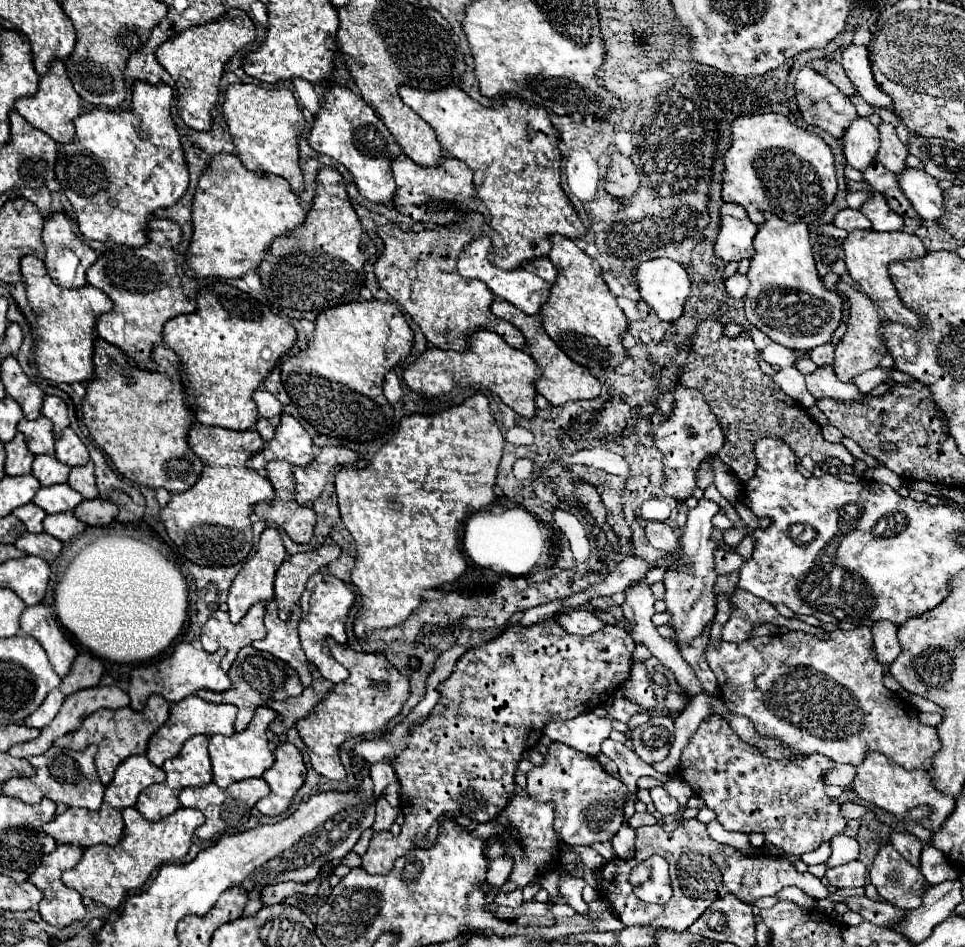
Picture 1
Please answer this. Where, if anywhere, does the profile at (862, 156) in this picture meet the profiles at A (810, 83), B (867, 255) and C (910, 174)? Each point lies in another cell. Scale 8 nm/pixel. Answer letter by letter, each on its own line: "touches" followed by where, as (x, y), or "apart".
A: touches (848, 126)
B: apart
C: apart

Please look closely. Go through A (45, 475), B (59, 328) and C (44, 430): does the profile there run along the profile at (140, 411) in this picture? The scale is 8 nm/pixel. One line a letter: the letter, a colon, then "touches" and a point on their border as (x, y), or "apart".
A: apart
B: touches (92, 361)
C: apart

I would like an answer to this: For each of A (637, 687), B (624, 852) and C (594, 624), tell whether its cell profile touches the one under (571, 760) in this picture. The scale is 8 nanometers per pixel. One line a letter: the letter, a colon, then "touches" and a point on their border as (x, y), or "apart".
A: apart
B: touches (615, 833)
C: apart

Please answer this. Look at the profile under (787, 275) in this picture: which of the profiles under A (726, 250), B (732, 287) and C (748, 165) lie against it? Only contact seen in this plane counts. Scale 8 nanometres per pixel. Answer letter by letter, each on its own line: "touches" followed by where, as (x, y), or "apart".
A: touches (753, 243)
B: touches (747, 287)
C: touches (781, 218)

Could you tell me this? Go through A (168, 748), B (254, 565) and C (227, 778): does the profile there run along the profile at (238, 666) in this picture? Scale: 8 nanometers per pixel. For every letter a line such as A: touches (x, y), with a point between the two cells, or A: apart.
A: touches (219, 703)
B: apart
C: touches (251, 719)

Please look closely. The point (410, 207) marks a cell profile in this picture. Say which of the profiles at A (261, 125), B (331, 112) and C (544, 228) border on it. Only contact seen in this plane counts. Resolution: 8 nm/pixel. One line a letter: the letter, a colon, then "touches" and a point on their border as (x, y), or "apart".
A: apart
B: touches (393, 177)
C: touches (470, 171)

